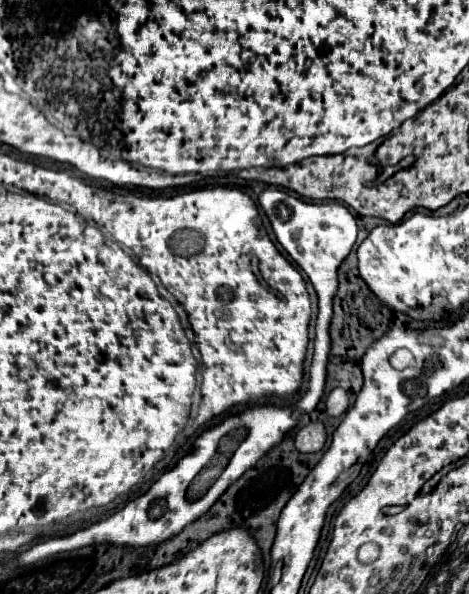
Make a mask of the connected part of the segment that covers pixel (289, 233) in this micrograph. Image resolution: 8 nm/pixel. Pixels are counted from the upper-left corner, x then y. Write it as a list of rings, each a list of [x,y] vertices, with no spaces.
[[[280,188],[262,190],[258,196],[258,202],[264,208],[264,212],[268,214],[278,242],[294,258],[294,262],[298,262],[298,266],[308,274],[308,278],[314,284],[314,290],[318,294],[318,318],[316,318],[314,358],[312,358],[312,366],[310,366],[310,384],[308,384],[306,394],[298,402],[298,410],[312,412],[325,393],[326,362],[328,362],[328,354],[330,354],[332,298],[334,298],[336,286],[338,286],[336,272],[356,242],[356,232],[358,232],[356,218],[340,202],[326,202],[326,204],[304,202],[296,196],[290,196],[288,192],[284,192]]]

